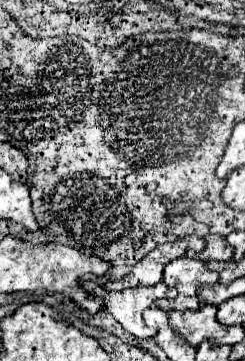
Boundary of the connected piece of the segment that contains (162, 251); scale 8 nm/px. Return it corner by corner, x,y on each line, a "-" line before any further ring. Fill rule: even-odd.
180,238
168,244
158,246
150,254
146,254
132,270
132,274
126,278
128,286
154,286
162,280
162,270
168,262
182,258
186,250
190,248
190,238

